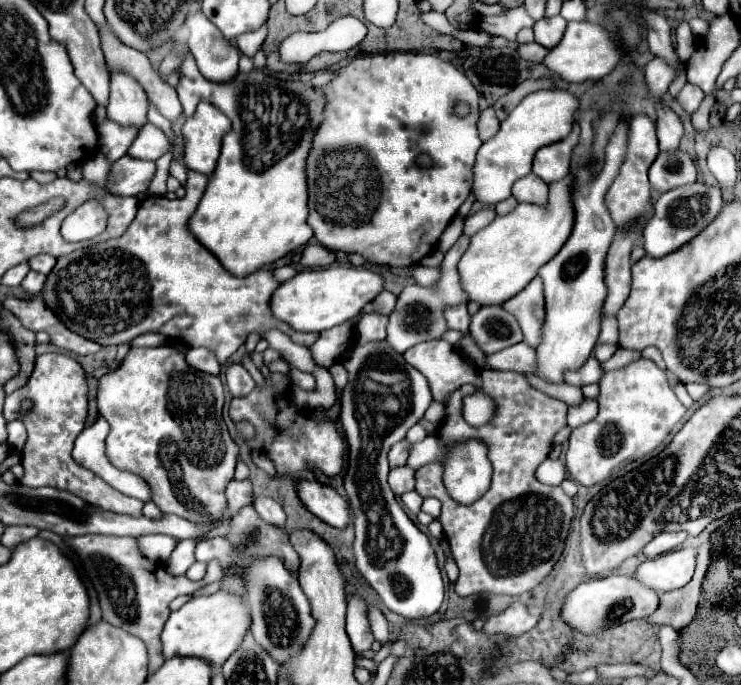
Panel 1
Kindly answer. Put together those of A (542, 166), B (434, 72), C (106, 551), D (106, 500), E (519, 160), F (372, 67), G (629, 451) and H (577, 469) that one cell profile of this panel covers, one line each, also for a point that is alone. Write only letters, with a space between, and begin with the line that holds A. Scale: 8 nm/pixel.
A
B F
C
D
E
G H

